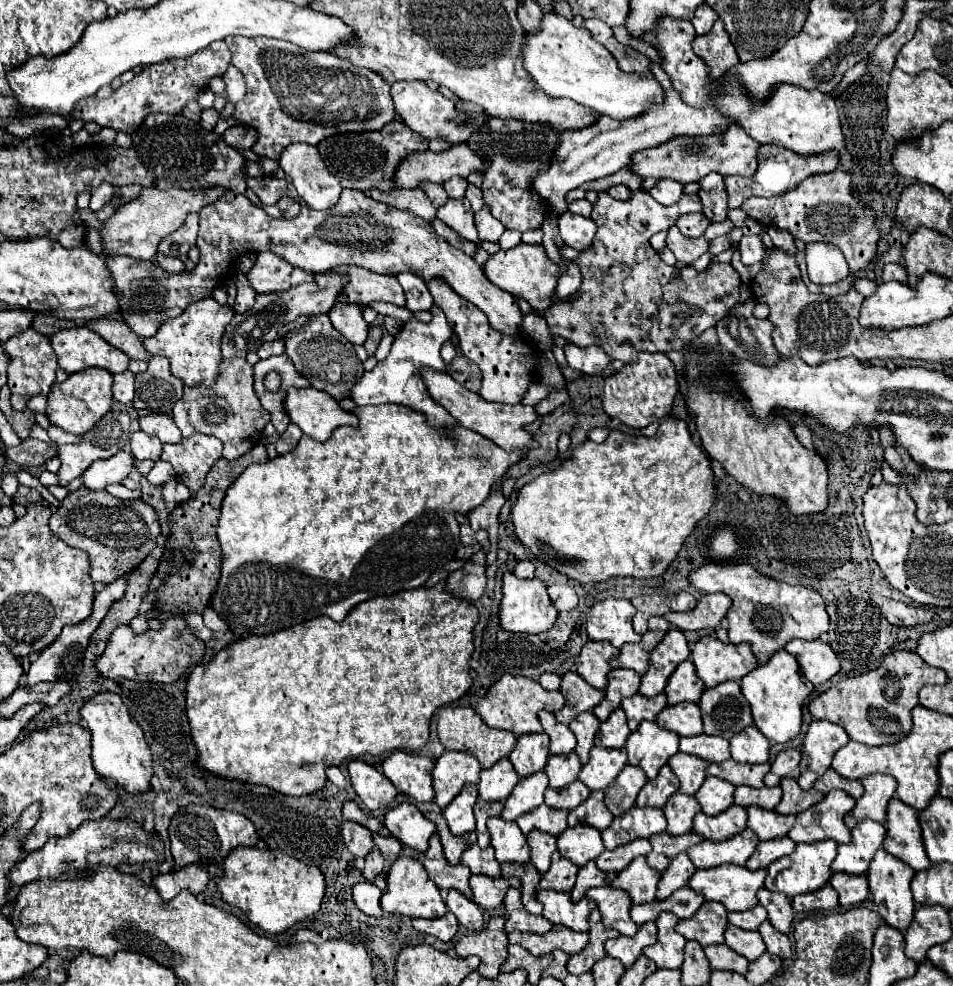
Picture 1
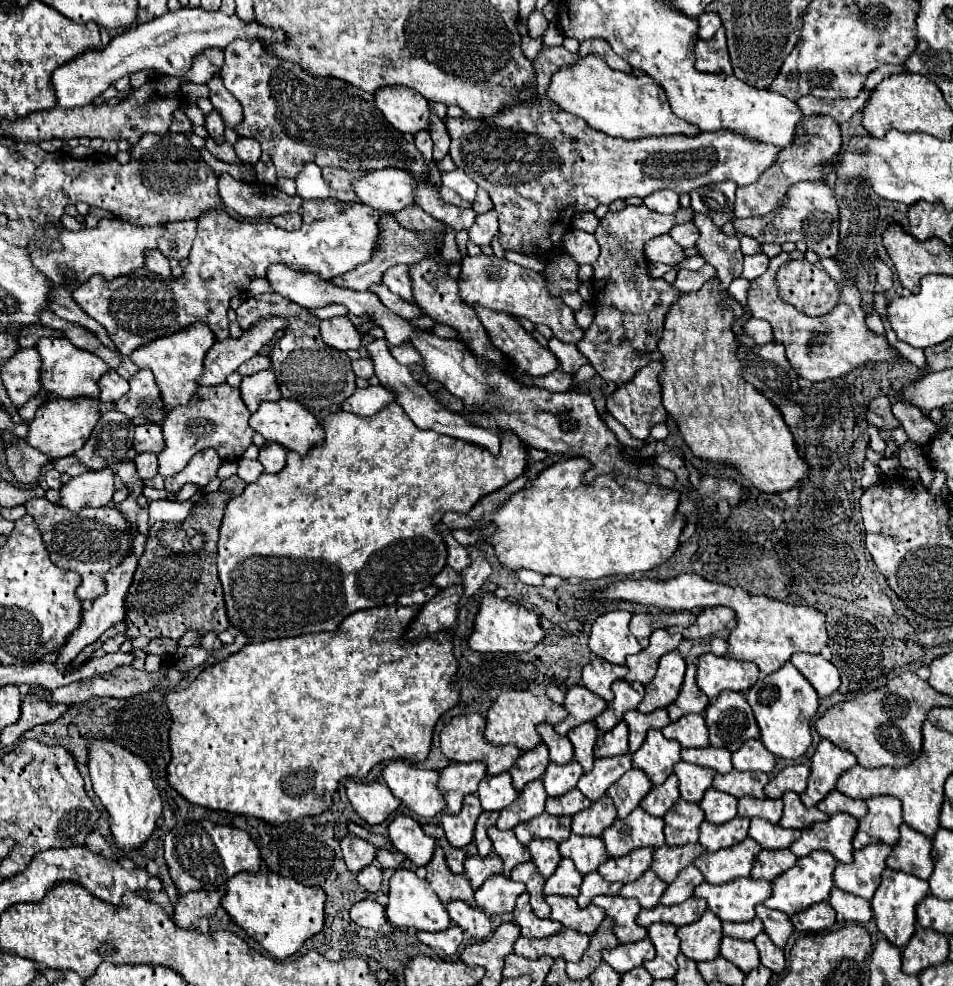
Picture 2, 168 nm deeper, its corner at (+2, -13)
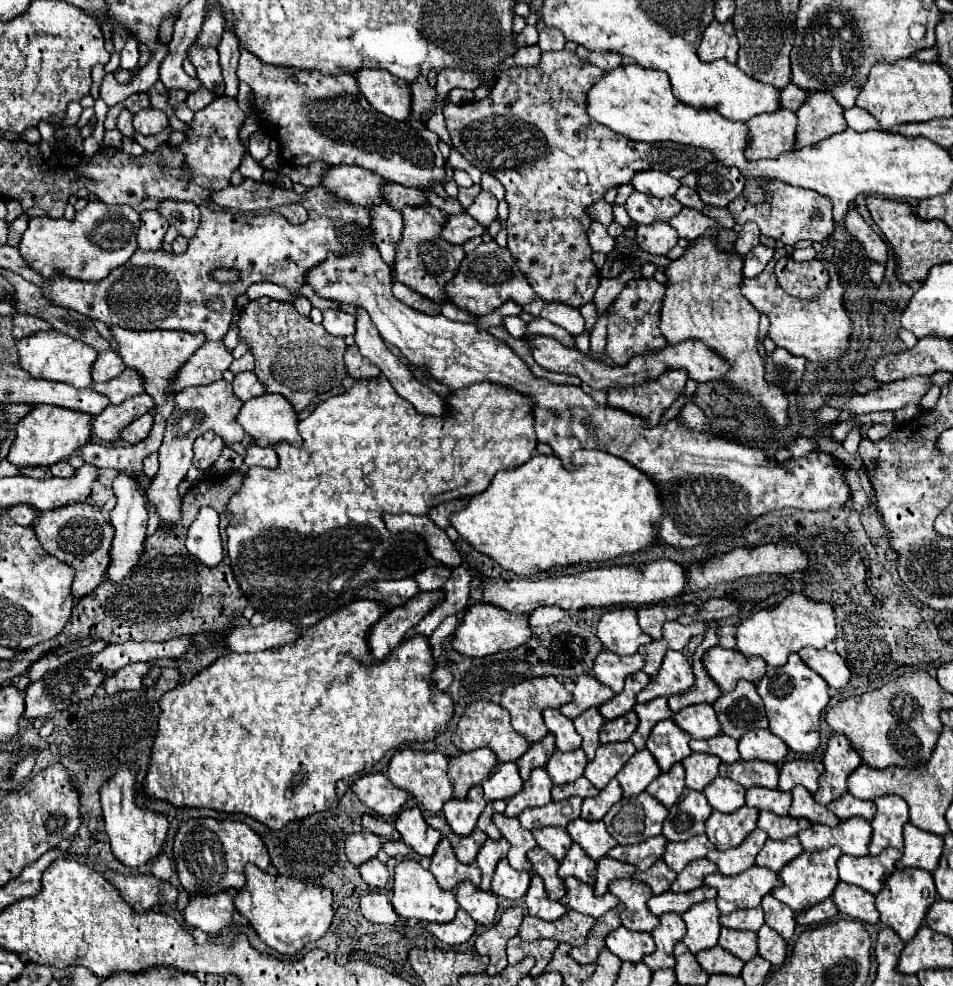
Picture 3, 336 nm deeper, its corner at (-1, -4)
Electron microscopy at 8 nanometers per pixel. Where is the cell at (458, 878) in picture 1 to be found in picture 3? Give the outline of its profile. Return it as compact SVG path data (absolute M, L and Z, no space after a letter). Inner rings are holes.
M443 837L431 857L431 869L429 869L437 883L441 885L441 889L455 889L461 881L471 881L475 887L479 887L481 883L481 873L479 867L475 863L465 865L461 861L457 861L455 851L451 847L451 843Z

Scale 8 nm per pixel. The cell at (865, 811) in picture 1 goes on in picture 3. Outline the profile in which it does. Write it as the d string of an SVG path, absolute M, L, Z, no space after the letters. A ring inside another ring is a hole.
M877 797L877 815L871 821L873 839L869 845L871 855L879 855L887 847L903 849L903 825L909 821L907 803L901 797Z

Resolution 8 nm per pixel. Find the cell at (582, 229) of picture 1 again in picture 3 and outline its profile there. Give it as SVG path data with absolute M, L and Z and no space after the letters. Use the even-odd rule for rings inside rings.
M597 221L591 223L591 229L589 229L587 235L589 235L589 245L591 245L593 251L599 251L599 253L605 253L607 255L607 253L611 253L615 249L615 239Z

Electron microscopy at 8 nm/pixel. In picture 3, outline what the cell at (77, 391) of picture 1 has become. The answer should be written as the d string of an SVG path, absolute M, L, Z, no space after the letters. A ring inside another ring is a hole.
M35 405L35 409L25 415L17 425L17 437L11 445L7 461L17 469L25 467L51 467L63 459L77 453L91 437L91 417L75 413L69 409L59 409L53 405Z

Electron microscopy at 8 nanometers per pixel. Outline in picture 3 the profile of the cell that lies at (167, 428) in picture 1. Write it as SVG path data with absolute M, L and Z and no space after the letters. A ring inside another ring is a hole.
M145 413L143 417L139 417L139 419L135 419L131 425L127 425L127 429L123 429L121 441L127 441L127 443L139 443L141 439L147 437L151 425L153 425L153 417L151 417L151 413Z

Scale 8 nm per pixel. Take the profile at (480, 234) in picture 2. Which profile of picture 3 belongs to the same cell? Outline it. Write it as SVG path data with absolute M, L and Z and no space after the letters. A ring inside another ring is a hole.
M481 191L481 193L475 197L473 205L467 207L467 213L469 213L473 219L477 219L481 225L489 227L489 223L491 223L493 219L497 219L497 203L499 203L499 201L497 201L495 197L491 197L491 193Z

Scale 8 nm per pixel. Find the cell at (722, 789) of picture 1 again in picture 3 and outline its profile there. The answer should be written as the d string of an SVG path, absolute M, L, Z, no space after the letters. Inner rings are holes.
M725 777L711 781L703 793L709 799L709 805L721 813L733 813L745 805L745 787Z

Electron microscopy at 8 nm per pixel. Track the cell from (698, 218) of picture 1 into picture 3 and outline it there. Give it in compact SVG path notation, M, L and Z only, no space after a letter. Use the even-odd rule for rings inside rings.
M683 207L675 217L671 217L669 223L671 223L671 227L677 229L679 237L687 239L687 241L701 237L707 229L717 225L717 221L713 221L711 217L705 217L703 213L689 209L689 207Z

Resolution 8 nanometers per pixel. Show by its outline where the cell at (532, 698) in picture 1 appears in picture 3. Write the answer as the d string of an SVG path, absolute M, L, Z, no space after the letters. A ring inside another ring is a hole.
M545 675L545 677L529 679L529 681L523 681L519 685L509 687L503 693L503 697L501 697L501 707L505 707L511 713L511 727L519 735L523 735L529 743L537 743L539 739L543 739L549 733L549 729L543 723L543 715L541 715L543 709L547 709L547 707L561 707L561 705L569 703L571 697L573 695L563 687L563 683L559 683L551 675Z

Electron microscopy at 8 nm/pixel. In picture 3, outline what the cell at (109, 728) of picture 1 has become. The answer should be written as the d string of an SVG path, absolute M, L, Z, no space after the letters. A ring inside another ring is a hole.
M121 765L117 773L101 787L101 807L105 817L105 831L111 843L111 851L117 861L125 867L139 867L151 859L155 859L167 837L167 819L165 815L151 813L135 805L135 777L137 773L129 765Z

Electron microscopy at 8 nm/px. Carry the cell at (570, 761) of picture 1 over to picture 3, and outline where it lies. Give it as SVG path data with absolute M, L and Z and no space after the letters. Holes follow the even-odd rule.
M575 749L575 751L555 751L545 769L551 777L551 781L555 785L561 785L561 783L569 783L569 781L575 781L583 775L583 769L587 765L587 757L583 753L583 749Z

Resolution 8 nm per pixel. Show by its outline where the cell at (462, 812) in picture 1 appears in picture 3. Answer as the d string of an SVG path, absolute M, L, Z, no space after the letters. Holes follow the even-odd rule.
M475 785L465 799L451 799L443 807L443 815L451 829L457 835L471 835L471 831L477 825L479 815L485 809L485 799L483 799L483 789L481 785Z

